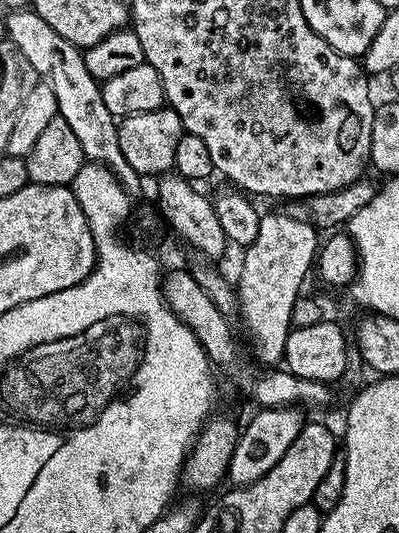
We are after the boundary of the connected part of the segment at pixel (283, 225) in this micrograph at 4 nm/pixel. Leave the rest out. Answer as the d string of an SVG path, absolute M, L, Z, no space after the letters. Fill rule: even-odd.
M285 212L262 215L258 237L244 249L241 273L235 277L239 319L249 331L254 354L265 366L280 365L285 359L287 338L293 328L291 306L302 295L305 275L314 267L318 251L318 229L300 215L288 216Z

